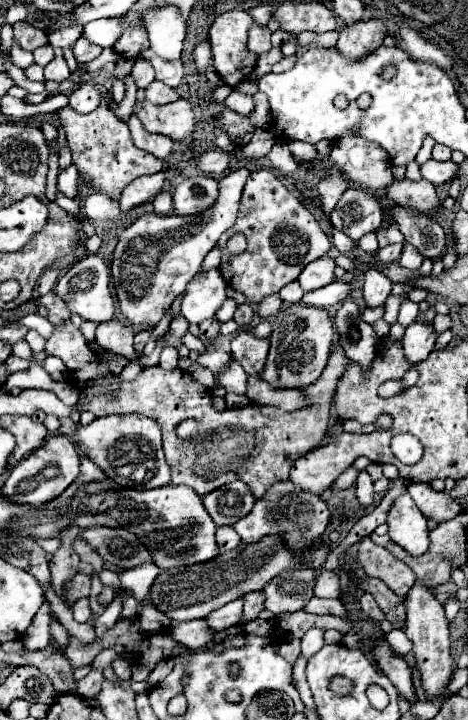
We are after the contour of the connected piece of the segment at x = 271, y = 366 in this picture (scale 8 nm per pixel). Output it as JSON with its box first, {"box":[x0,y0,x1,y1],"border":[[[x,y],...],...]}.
{"box":[260,302,334,388],"border":[[[302,302],[286,306],[278,312],[276,320],[272,322],[272,346],[268,352],[268,362],[264,372],[260,374],[274,388],[306,388],[316,382],[326,368],[330,358],[334,338],[334,326],[326,310],[302,306]]]}

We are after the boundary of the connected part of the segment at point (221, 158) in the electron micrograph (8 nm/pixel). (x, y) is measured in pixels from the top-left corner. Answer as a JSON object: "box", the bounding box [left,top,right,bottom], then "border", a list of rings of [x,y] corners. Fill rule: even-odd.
{"box":[196,150,230,174],"border":[[[212,150],[198,158],[196,168],[200,168],[202,174],[222,174],[228,168],[228,160],[230,160],[230,154],[222,150]]]}

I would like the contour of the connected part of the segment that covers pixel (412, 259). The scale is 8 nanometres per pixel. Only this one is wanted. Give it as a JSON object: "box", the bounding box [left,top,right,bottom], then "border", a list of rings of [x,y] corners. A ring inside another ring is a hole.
{"box":[398,244,424,270],"border":[[[406,244],[406,246],[404,246],[404,252],[402,252],[402,256],[400,256],[398,262],[400,262],[402,266],[410,268],[410,270],[418,270],[420,264],[424,262],[424,256],[422,256],[418,250],[414,250],[410,244]]]}

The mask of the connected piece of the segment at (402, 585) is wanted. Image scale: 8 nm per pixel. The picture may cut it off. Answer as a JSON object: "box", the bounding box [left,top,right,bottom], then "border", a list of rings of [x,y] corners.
{"box":[358,538,416,598],"border":[[[364,538],[360,542],[358,562],[370,578],[380,578],[386,586],[390,586],[390,590],[394,590],[402,598],[408,596],[410,588],[416,582],[414,572],[404,562],[394,558],[386,548],[374,544],[370,538]]]}

